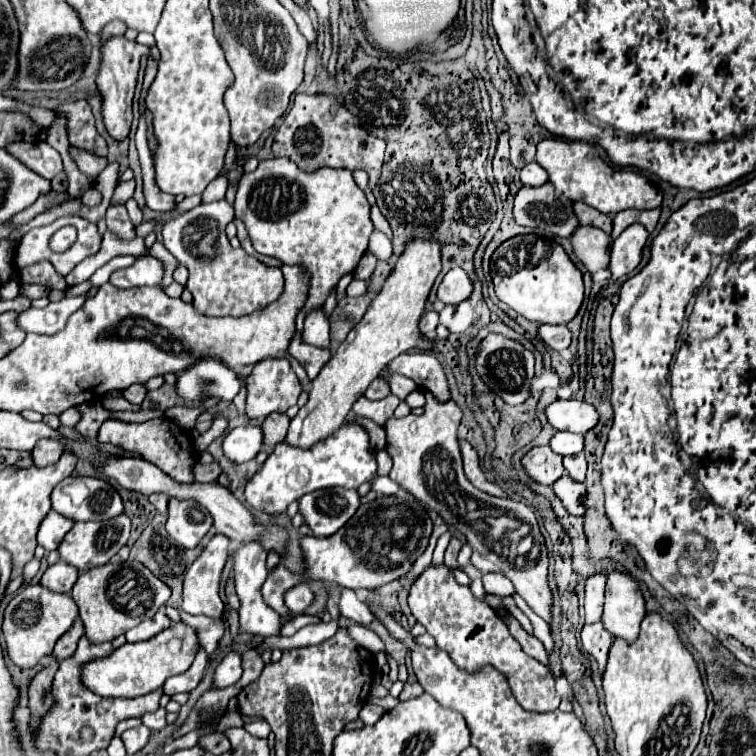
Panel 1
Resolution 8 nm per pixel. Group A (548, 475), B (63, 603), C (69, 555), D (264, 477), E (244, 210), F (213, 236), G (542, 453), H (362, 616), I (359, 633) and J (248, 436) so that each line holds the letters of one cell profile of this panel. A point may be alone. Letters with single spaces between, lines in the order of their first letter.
A G
B
C
D
E
F
H
I
J

